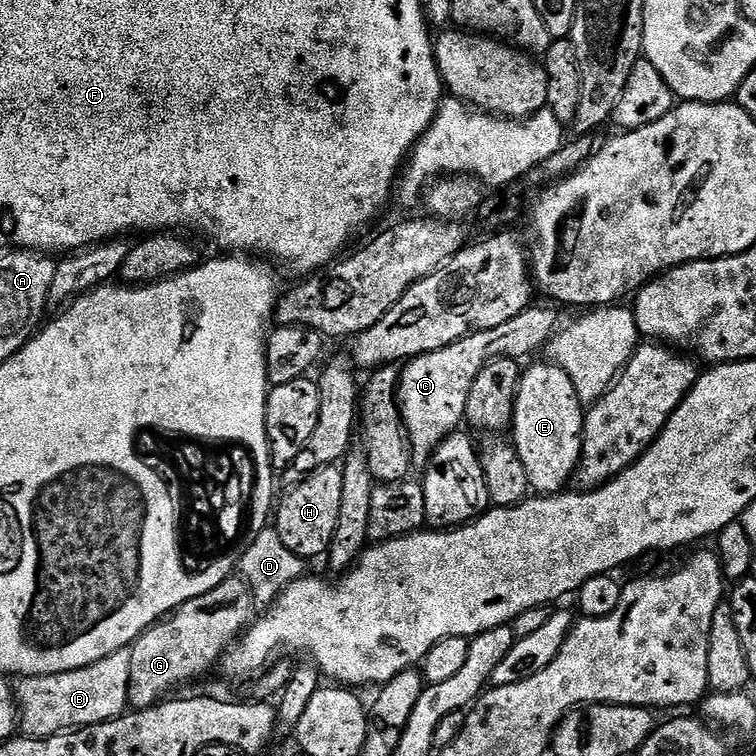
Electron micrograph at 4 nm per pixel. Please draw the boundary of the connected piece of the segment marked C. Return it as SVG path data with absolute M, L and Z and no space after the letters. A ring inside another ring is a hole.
M533 306L503 326L475 332L442 350L416 356L400 368L400 386L396 389L396 400L400 404L404 428L408 431L412 458L417 465L427 465L438 445L465 423L466 402L470 398L474 378L478 378L478 374L491 360L525 358L524 356L532 356L539 348L541 351L547 345L562 324L562 319L555 312L557 309L552 308Z

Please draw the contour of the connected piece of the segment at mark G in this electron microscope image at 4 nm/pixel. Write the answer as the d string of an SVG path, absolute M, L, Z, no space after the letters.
M239 575L223 580L214 590L190 598L167 618L145 630L130 645L130 690L128 703L133 709L153 708L175 688L204 676L221 663L222 657L253 619L254 603L250 585Z

